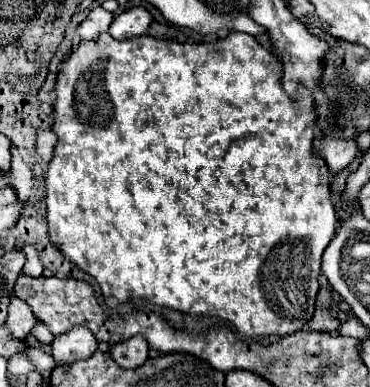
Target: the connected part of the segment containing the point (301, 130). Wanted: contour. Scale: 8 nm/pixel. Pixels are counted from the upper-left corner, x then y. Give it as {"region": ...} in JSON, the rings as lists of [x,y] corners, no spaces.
{"region":[[[100,33],[100,37],[96,41],[82,41],[78,45],[78,49],[74,49],[64,63],[60,65],[60,73],[58,73],[58,83],[56,83],[56,107],[54,107],[54,133],[58,135],[58,143],[54,149],[54,157],[48,165],[46,171],[46,205],[48,205],[48,235],[50,241],[56,249],[60,249],[60,253],[70,259],[78,269],[82,269],[84,273],[92,275],[102,291],[104,303],[114,309],[118,305],[128,303],[130,299],[148,299],[154,305],[160,307],[168,307],[180,313],[190,313],[190,315],[202,315],[202,317],[217,318],[222,322],[228,321],[234,326],[244,337],[270,337],[270,335],[290,335],[296,333],[300,329],[306,329],[308,321],[314,315],[314,301],[316,301],[316,293],[320,289],[318,285],[318,277],[320,277],[320,257],[322,251],[328,247],[334,231],[336,231],[336,209],[332,203],[332,193],[330,193],[330,173],[326,163],[322,163],[322,159],[314,157],[314,135],[318,133],[318,125],[314,123],[314,111],[312,111],[312,99],[310,99],[310,91],[302,91],[298,95],[298,101],[292,101],[286,91],[282,89],[282,65],[280,61],[264,47],[260,45],[252,35],[248,33],[230,33],[226,39],[222,41],[214,41],[214,43],[176,43],[170,39],[152,39],[148,35],[142,37],[132,37],[132,39],[124,39],[124,41],[116,41],[112,39],[108,33]]]}

